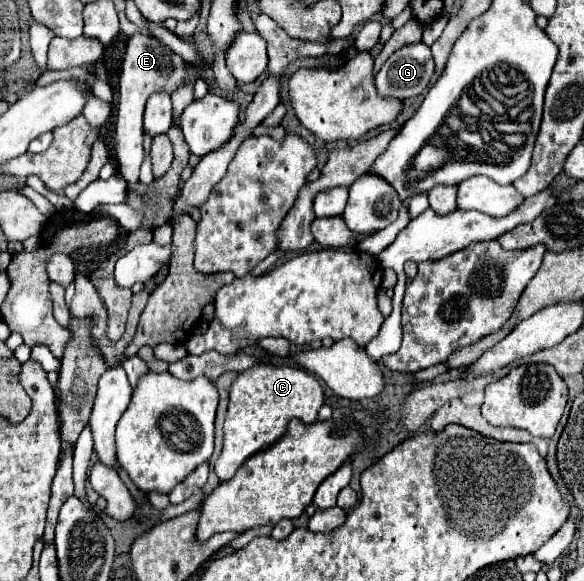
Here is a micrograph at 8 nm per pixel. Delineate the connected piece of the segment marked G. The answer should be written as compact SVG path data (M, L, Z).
M411 43L395 51L375 75L381 95L407 99L421 95L435 75L431 49L425 43Z

